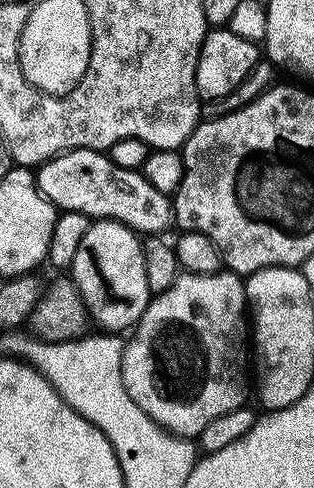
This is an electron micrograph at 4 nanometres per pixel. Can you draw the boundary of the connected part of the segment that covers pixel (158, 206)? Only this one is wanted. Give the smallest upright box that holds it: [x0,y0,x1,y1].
[37,151,176,237]

